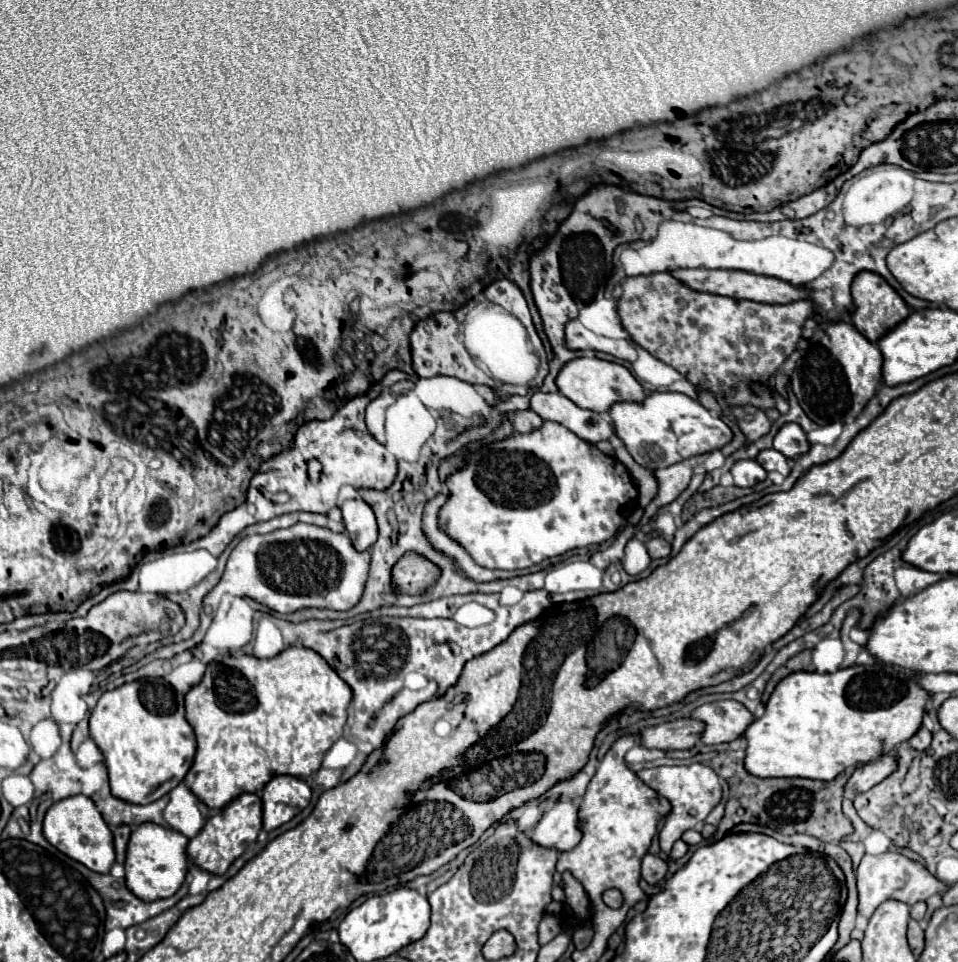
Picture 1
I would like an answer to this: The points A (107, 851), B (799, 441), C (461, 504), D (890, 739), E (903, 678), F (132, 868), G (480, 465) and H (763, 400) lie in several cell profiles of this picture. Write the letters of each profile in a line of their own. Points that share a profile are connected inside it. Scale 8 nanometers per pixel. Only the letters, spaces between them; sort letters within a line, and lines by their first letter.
A
B
C G
D E
F
H

